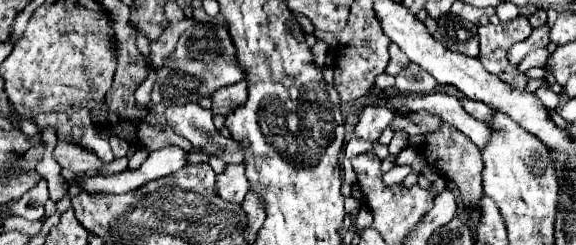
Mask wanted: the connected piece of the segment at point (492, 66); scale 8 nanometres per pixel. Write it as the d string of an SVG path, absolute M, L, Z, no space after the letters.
M518 16L512 22L506 24L486 24L478 26L478 38L480 38L480 62L490 74L496 74L502 82L510 84L512 88L524 90L528 84L528 78L524 72L520 72L516 66L508 62L510 46L516 42L522 42L530 36L532 26L526 16Z

